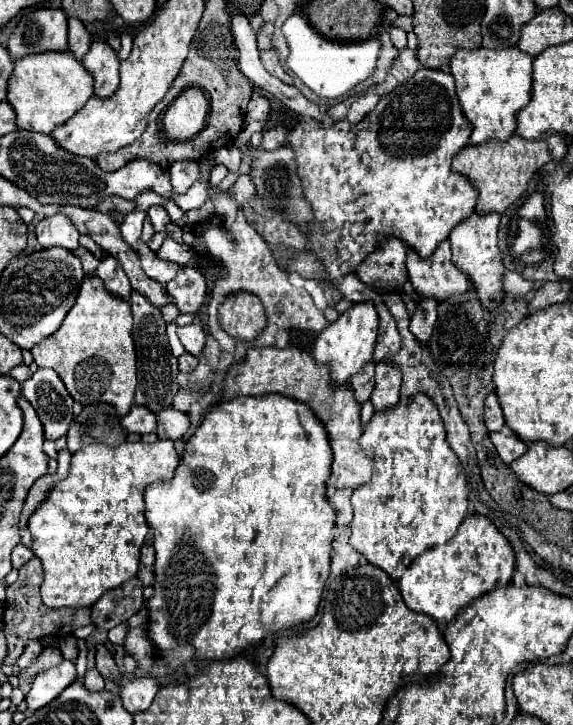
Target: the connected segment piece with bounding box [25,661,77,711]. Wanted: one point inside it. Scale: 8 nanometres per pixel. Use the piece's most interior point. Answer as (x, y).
(50, 683)

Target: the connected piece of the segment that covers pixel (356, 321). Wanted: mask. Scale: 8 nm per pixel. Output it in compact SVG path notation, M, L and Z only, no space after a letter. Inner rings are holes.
M355 303L351 309L341 313L341 317L325 327L315 341L313 359L317 365L329 365L329 383L333 387L349 385L349 379L369 361L373 361L373 349L377 343L377 327L379 317L375 307L367 303Z

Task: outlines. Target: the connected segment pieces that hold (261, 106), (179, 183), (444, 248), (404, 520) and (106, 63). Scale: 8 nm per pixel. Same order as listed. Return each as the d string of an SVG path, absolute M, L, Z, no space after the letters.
M254 92L247 106L246 119L253 121L261 121L265 119L270 112L270 104L268 99Z
M185 159L185 161L177 161L171 165L169 173L171 173L171 183L173 183L173 189L177 193L183 193L187 191L199 177L201 177L201 171L199 171L199 161L197 159Z
M443 241L427 259L421 259L419 255L415 255L415 251L409 249L407 271L415 291L435 301L447 301L451 295L465 293L471 287L467 277L463 277L463 273L459 273L459 269L451 265L449 241Z
M423 393L415 395L415 401L401 401L395 409L391 409L391 413L375 413L359 443L361 449L373 457L375 465L371 481L357 487L351 495L353 521L349 545L371 565L383 569L393 581L397 581L415 557L419 557L425 549L449 541L457 533L469 505L465 471L447 443L445 427L437 407Z
M103 41L91 45L87 55L81 59L83 67L93 75L93 97L107 99L119 87L119 59L117 53Z

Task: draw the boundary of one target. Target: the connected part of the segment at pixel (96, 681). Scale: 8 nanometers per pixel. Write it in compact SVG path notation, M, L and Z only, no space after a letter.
M89 669L85 673L85 677L83 677L83 683L85 683L85 687L89 691L103 691L103 687L105 687L103 677L101 677L101 673L97 669Z

